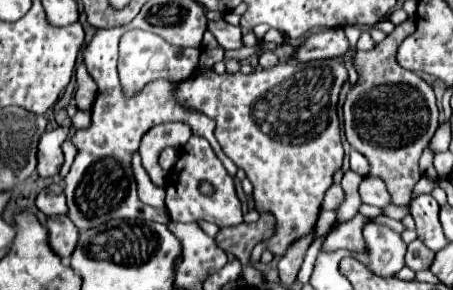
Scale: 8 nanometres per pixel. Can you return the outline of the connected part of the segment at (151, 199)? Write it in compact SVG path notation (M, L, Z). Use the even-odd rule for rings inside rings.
M132 153L132 171L134 171L134 177L136 177L136 183L138 183L138 195L140 199L146 203L146 205L152 205L152 207L164 207L164 197L166 197L166 191L156 187L148 173L144 171L142 163L140 163L140 155L138 153Z

